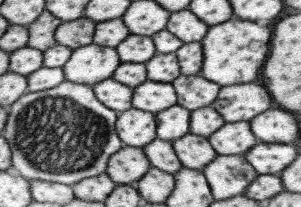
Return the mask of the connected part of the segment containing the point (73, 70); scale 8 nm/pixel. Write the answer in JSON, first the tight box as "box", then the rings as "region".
{"box":[61,42,120,86],"region":[[[92,42],[73,49],[68,61],[61,68],[66,80],[92,86],[102,79],[112,77],[120,64],[116,48]]]}

